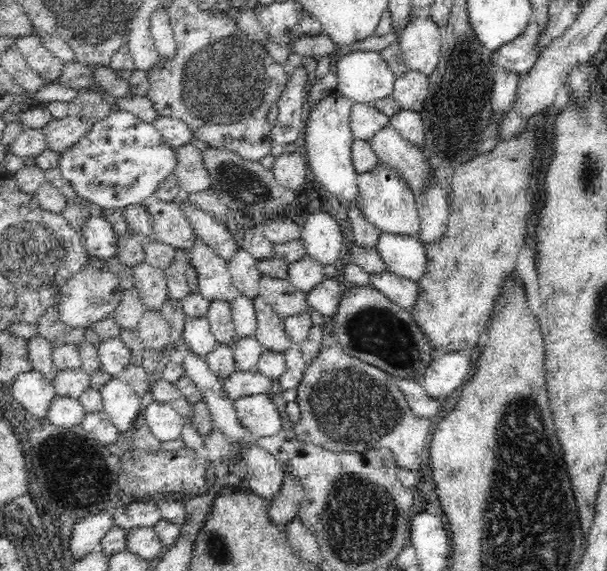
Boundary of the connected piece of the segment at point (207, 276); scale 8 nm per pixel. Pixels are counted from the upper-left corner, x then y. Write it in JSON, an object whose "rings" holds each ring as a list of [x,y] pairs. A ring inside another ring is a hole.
{"rings":[[[196,237],[189,251],[192,252],[190,264],[197,272],[199,293],[210,302],[220,300],[230,303],[240,295],[240,291],[234,286],[226,261],[200,237]]]}

